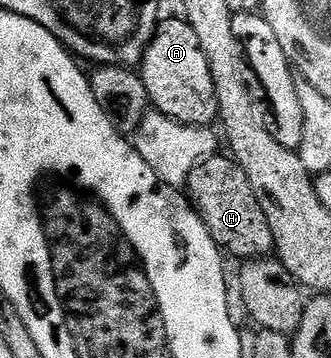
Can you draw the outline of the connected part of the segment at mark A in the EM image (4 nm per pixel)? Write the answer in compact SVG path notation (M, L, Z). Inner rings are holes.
M184 17L158 21L157 30L139 63L139 73L156 113L185 126L212 127L218 121L215 80L211 80L211 68L207 56L203 56L203 48L199 48L195 28L191 28Z

